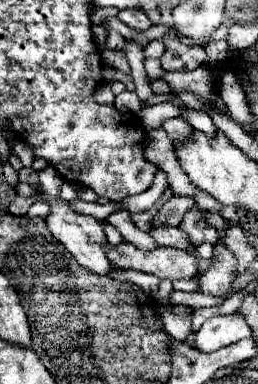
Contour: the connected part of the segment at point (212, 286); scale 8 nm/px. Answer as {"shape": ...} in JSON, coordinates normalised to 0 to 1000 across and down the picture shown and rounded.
{"shape":[[[837,638],[837,674],[814,680],[814,701],[783,716],[767,716],[767,737],[783,747],[783,763],[798,768],[891,768],[891,742],[915,716],[915,674],[907,664],[868,643]]]}

